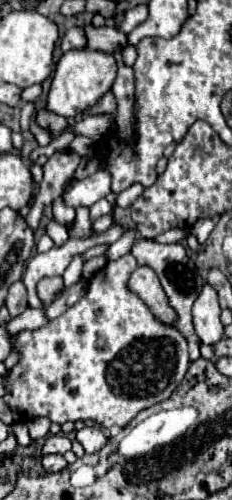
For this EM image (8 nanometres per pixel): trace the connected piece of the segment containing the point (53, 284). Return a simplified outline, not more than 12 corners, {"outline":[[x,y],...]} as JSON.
{"outline":[[43,277],[37,283],[39,299],[49,303],[63,289],[61,277]]}

